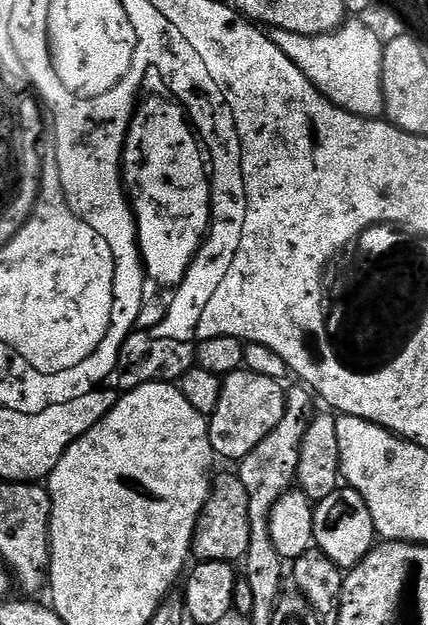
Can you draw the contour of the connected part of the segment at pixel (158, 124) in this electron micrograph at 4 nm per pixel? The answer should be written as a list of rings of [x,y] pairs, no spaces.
[[[150,101],[149,105],[146,105],[141,111],[141,115],[137,117],[137,121],[129,124],[129,130],[125,136],[125,149],[121,153],[121,180],[125,186],[129,206],[133,208],[133,217],[137,220],[137,248],[141,251],[141,263],[145,267],[146,278],[152,284],[154,281],[157,285],[170,285],[170,287],[180,285],[183,278],[188,275],[189,267],[193,264],[195,255],[206,239],[211,220],[211,173],[207,168],[207,157],[203,152],[202,142],[186,114],[184,105],[173,108],[161,101]]]

